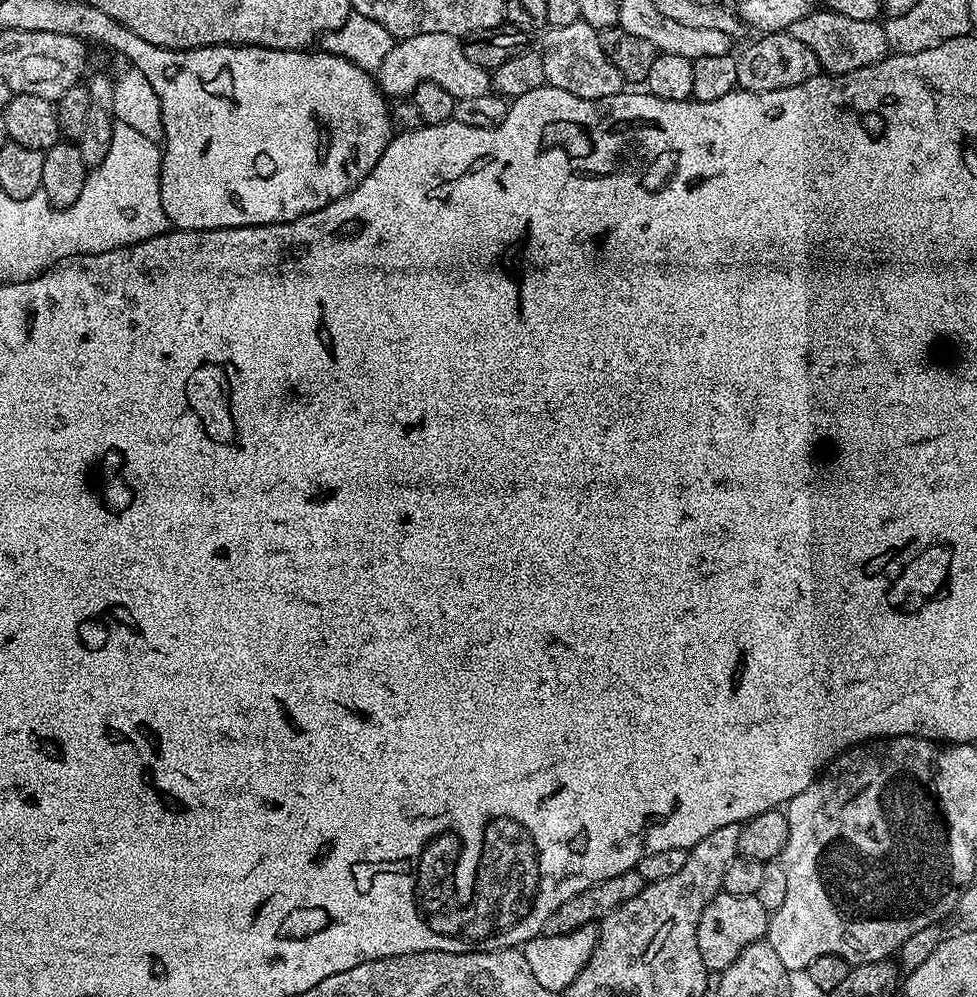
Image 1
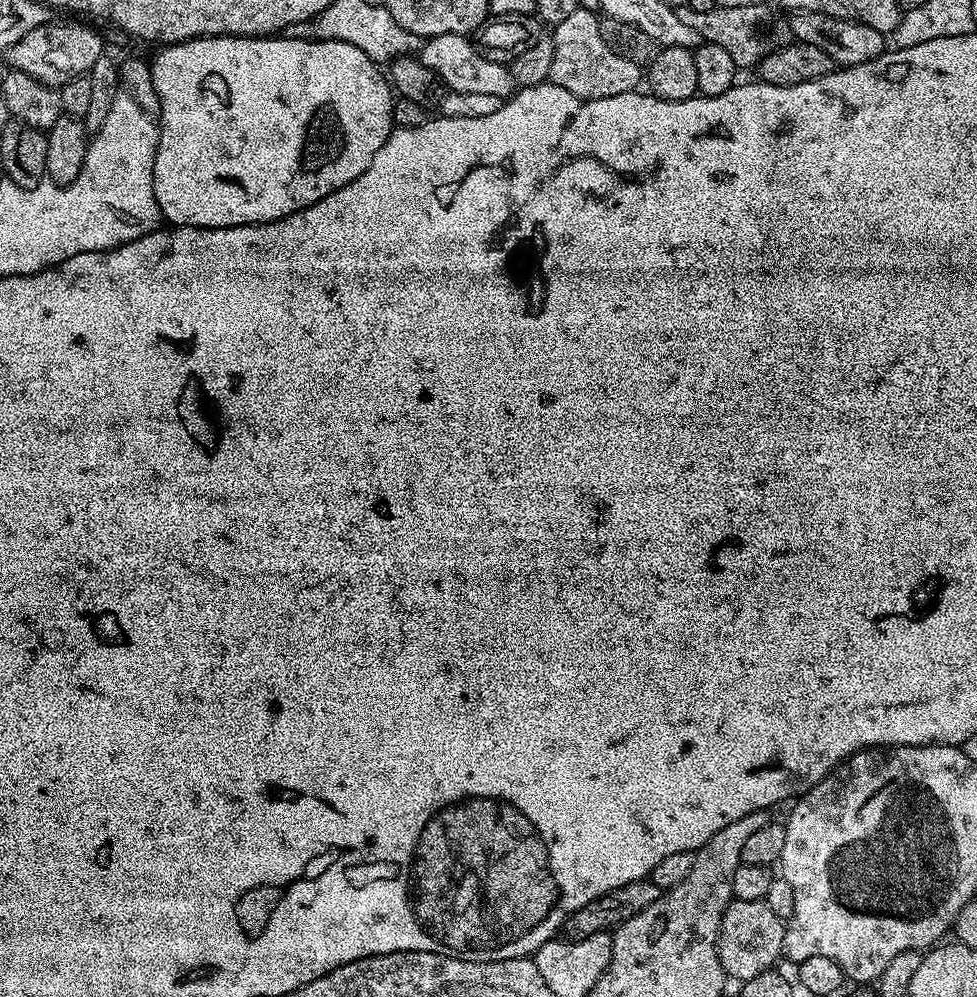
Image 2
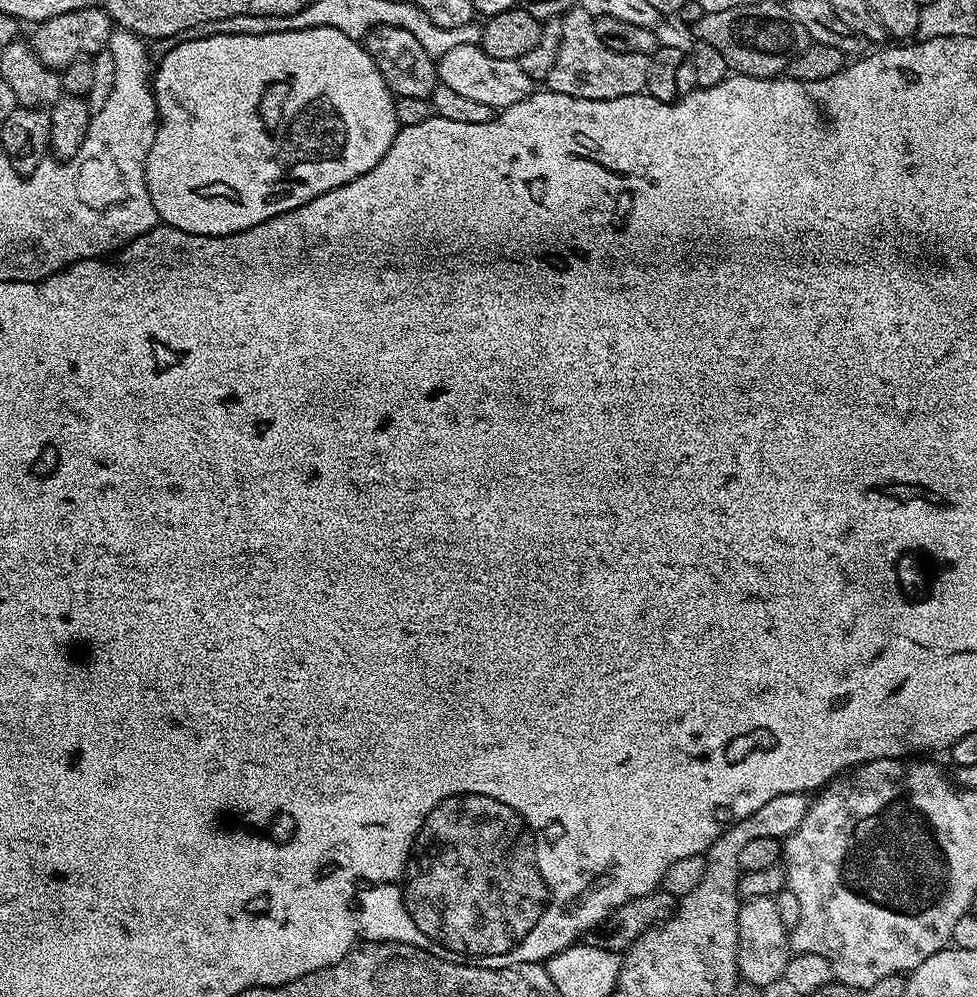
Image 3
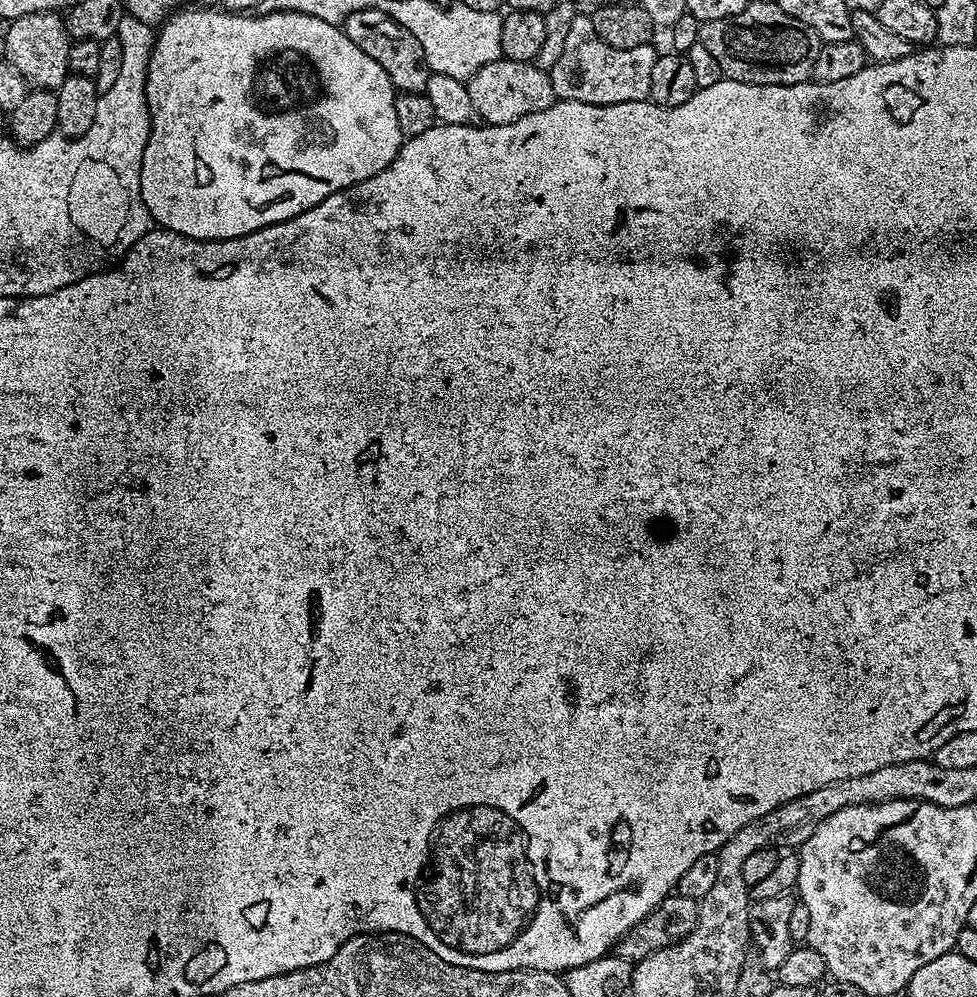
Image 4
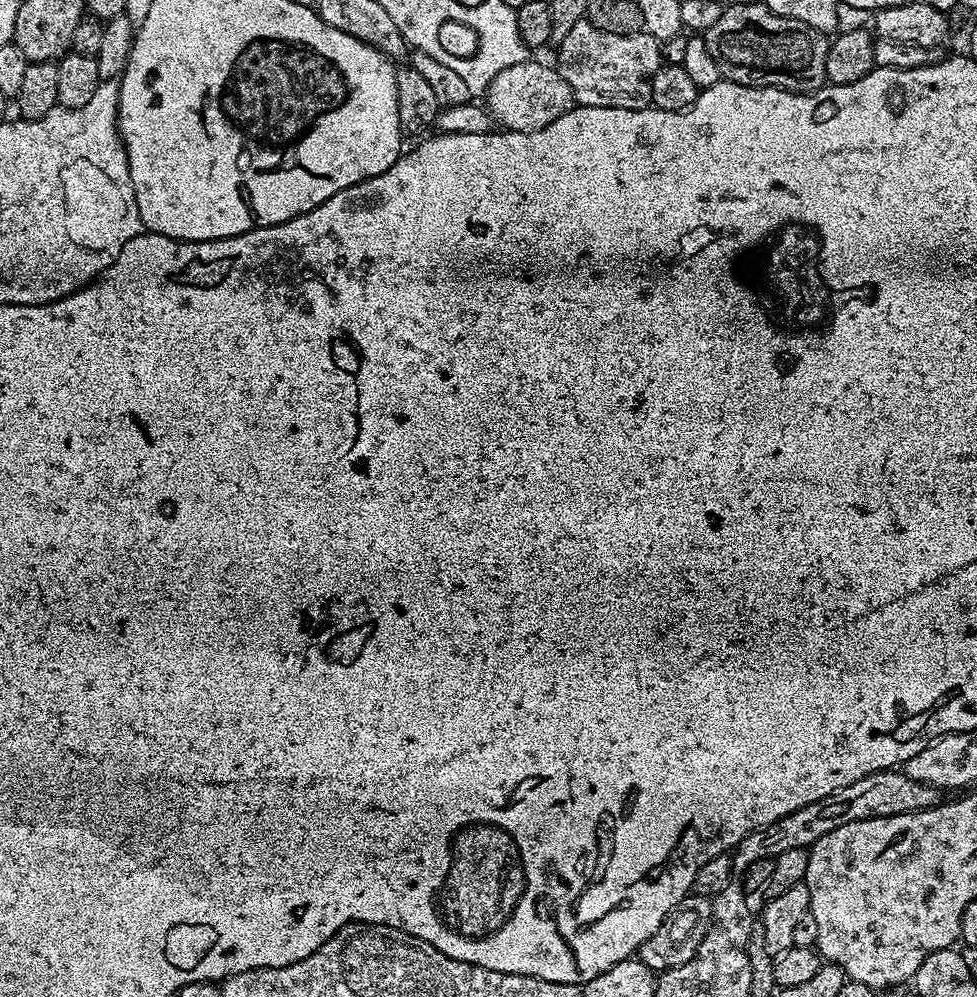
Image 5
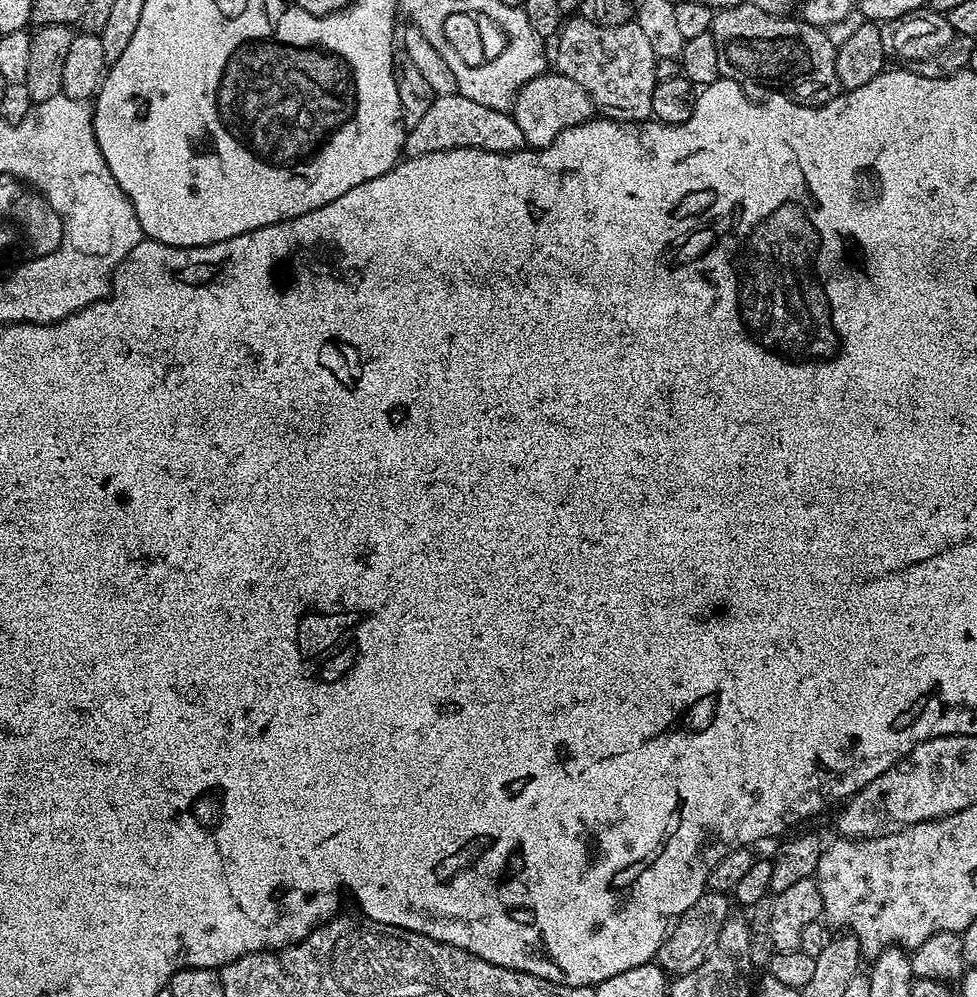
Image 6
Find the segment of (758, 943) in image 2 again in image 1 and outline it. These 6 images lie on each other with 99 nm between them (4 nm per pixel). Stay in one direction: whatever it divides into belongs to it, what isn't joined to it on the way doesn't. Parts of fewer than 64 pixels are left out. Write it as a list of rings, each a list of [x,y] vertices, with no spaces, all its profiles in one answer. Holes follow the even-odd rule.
[[[720,891],[708,903],[706,910],[702,910],[702,918],[698,918],[698,954],[702,954],[702,962],[708,967],[709,973],[724,972],[743,948],[765,939],[769,915],[766,906],[762,906],[756,896]]]

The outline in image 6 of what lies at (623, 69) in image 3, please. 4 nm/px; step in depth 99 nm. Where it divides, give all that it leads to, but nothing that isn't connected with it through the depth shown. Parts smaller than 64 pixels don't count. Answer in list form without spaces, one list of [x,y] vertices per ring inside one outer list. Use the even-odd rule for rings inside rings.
[[[572,18],[561,27],[556,44],[555,71],[566,78],[574,78],[586,94],[590,94],[593,105],[600,108],[605,117],[613,120],[635,120],[643,122],[652,116],[652,103],[654,102],[654,86],[656,85],[655,64],[657,56],[642,26],[636,23],[623,24],[622,26],[598,26],[594,22],[583,18]]]

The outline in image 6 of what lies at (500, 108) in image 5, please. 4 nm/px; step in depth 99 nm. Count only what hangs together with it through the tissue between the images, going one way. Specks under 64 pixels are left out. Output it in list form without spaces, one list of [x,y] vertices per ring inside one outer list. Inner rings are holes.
[[[548,70],[543,76],[536,76],[522,86],[510,114],[518,122],[518,130],[522,130],[527,147],[545,148],[553,144],[562,130],[570,130],[570,126],[578,126],[593,119],[594,105],[590,94],[586,94],[586,90],[582,90],[574,78],[566,78],[558,71]]]

